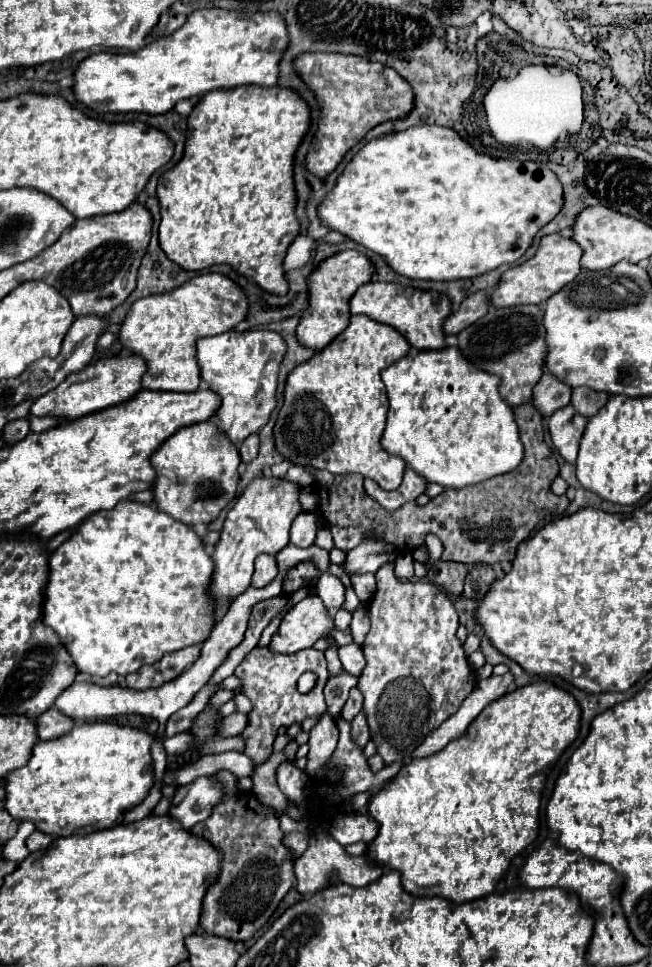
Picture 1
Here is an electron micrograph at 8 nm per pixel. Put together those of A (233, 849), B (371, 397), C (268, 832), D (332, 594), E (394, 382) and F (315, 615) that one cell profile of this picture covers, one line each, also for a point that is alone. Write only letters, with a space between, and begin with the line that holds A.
A C
B
D
E
F

